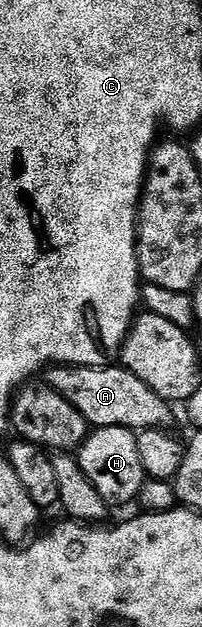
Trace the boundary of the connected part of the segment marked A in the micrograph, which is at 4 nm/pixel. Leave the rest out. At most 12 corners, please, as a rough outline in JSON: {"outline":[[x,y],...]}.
{"outline":[[121,364],[45,380],[87,426],[166,429],[171,402]]}

